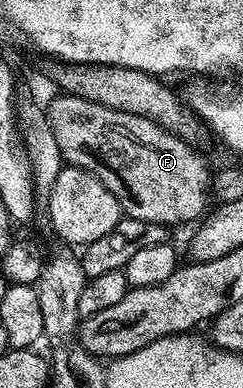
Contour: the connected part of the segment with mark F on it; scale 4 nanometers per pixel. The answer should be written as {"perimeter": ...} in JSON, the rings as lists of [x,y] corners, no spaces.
{"perimeter":[[[66,93],[56,96],[45,110],[64,164],[93,173],[117,197],[126,218],[172,225],[198,220],[204,214],[212,172],[188,140],[145,117],[109,109],[97,101]]]}

